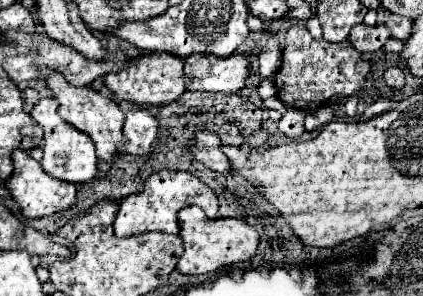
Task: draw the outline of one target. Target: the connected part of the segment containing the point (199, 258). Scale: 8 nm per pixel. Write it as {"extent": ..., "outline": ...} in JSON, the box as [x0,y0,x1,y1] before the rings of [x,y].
{"extent":[178,206,260,274],"outline":[[[186,206],[178,214],[180,236],[184,240],[184,254],[178,260],[178,270],[182,274],[208,274],[222,266],[250,260],[256,254],[260,236],[258,232],[244,222],[244,218],[206,218],[200,206]]]}

